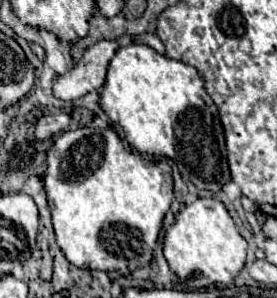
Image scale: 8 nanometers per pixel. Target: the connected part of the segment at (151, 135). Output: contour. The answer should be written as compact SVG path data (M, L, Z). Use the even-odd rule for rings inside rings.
M131 43L127 47L121 47L115 53L113 61L109 63L107 81L101 93L101 107L113 123L119 123L123 127L125 139L135 151L173 159L179 167L179 173L187 181L191 181L197 189L207 189L217 193L225 183L231 181L227 149L225 149L225 133L219 121L219 109L209 97L209 93L205 91L203 79L199 77L195 67L169 59L167 55L159 55L155 49L147 45Z

